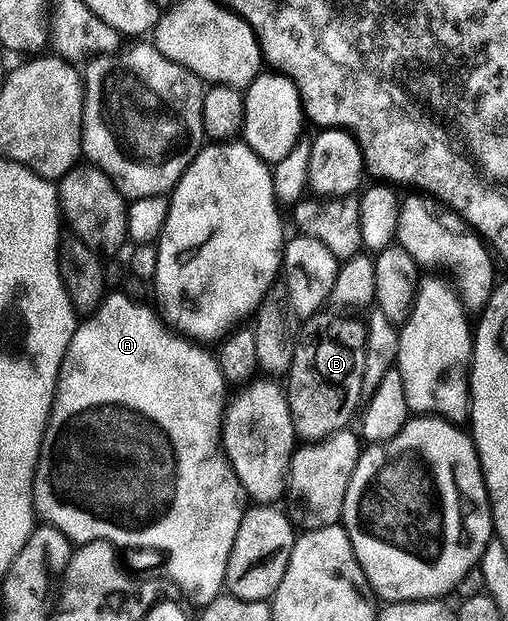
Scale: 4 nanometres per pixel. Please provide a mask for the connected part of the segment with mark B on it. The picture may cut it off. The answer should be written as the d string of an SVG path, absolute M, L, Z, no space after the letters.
M322 310L308 317L300 325L295 354L287 373L287 395L291 422L302 441L312 442L325 436L335 434L341 428L349 428L349 419L356 417L362 403L361 387L363 386L364 354L366 338L366 321L356 320L356 315L342 314L340 311Z

